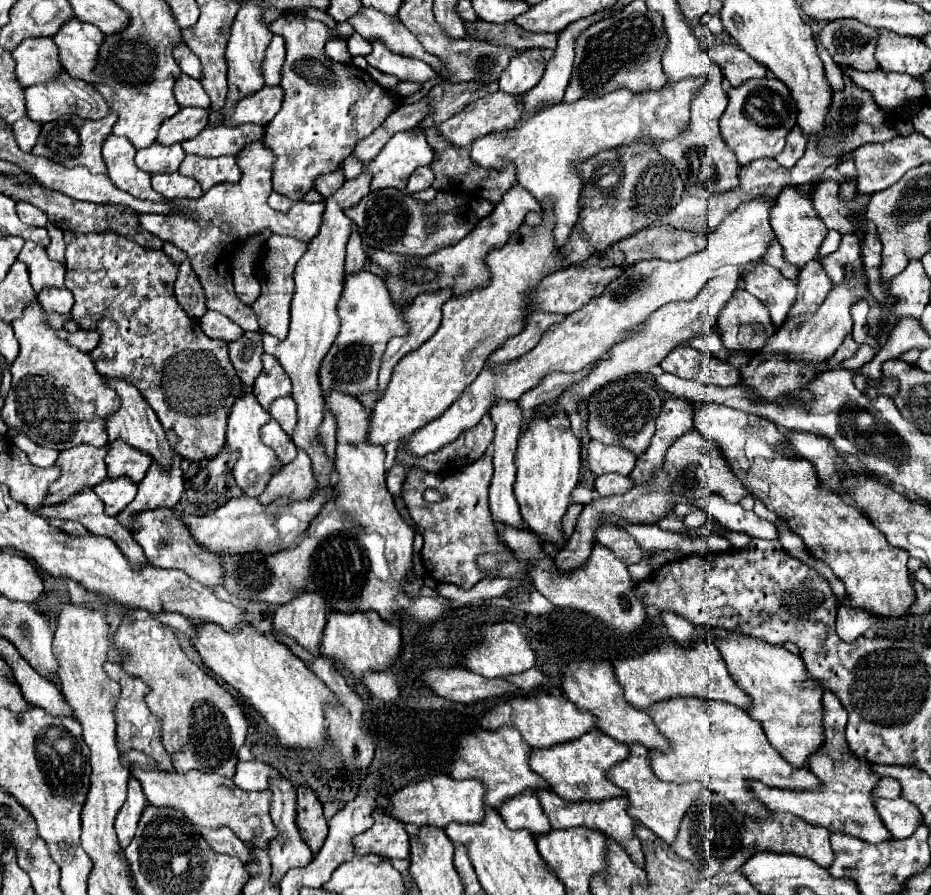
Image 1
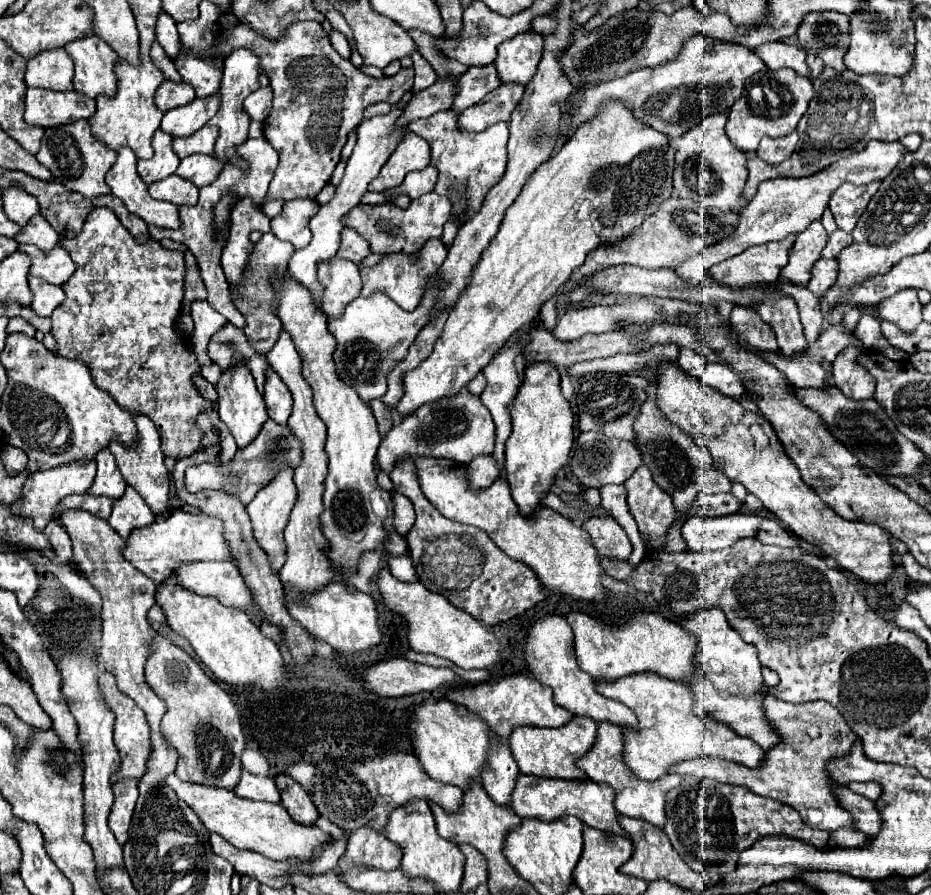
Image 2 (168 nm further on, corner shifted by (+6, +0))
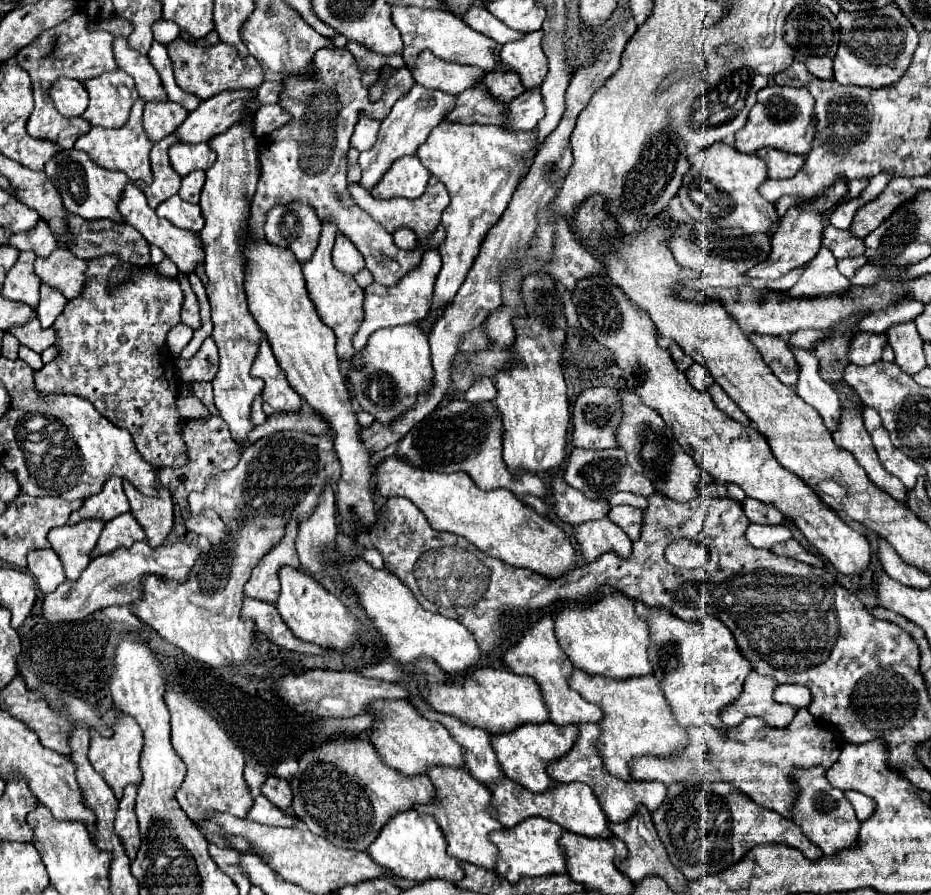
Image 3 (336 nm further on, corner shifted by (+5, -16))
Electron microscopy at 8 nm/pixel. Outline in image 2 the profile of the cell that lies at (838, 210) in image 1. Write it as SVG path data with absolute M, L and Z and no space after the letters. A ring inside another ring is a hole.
M880 180L866 184L866 186L854 186L854 184L842 184L830 200L830 208L834 212L838 228L844 232L852 232L860 214L866 210L872 194L876 194L880 186Z

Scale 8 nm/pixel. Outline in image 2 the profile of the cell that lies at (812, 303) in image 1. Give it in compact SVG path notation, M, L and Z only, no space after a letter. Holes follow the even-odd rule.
M820 258L812 270L812 280L808 290L816 296L822 296L838 278L838 260L836 258Z

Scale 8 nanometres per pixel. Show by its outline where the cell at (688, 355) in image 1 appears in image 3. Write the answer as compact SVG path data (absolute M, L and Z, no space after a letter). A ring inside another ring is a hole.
M693 362L685 374L687 374L687 380L689 380L699 392L705 392L705 390L713 384L713 376L709 374L709 370L707 370L705 366L697 364L697 362Z

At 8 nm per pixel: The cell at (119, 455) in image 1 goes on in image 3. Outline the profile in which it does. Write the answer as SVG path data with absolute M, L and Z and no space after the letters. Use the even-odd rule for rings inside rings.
M111 478L109 482L103 484L99 494L93 494L85 500L85 504L75 510L69 518L69 524L75 524L85 518L101 518L101 520L113 520L115 516L123 514L129 510L127 496L121 486L121 478Z

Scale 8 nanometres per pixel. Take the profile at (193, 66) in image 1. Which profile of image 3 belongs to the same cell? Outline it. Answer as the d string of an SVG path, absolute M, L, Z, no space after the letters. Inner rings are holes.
M159 20L157 24L153 24L153 36L155 36L155 42L161 42L161 44L171 44L177 36L181 34L181 30L177 28L177 24L173 22L165 22L165 20Z

